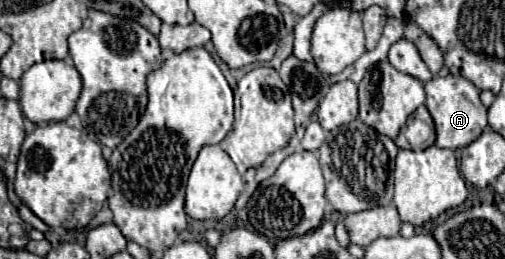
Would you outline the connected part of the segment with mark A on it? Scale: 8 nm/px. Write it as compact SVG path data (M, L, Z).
M448 74L446 78L434 76L426 84L426 108L430 110L434 122L436 122L436 146L458 150L466 144L474 142L486 128L486 108L480 102L480 90L466 78Z

